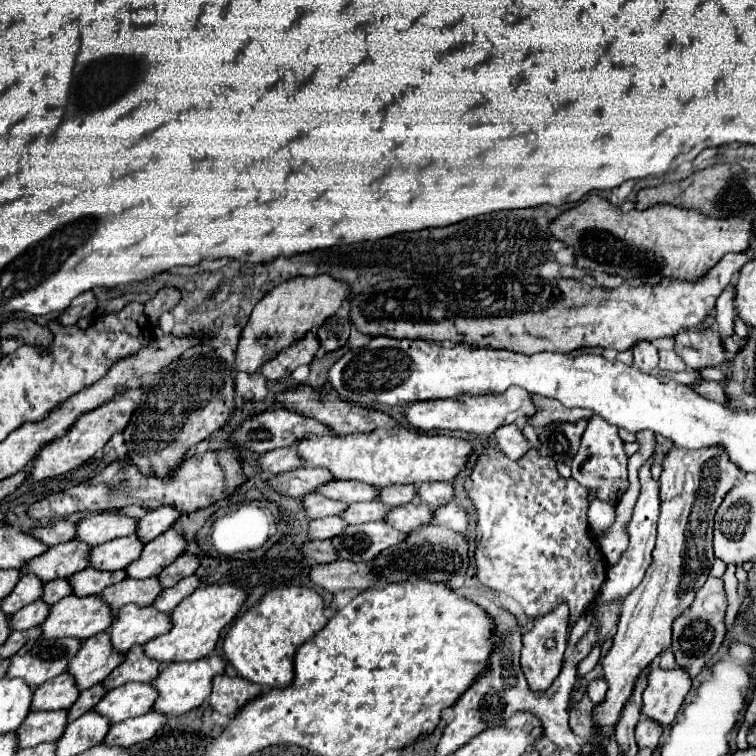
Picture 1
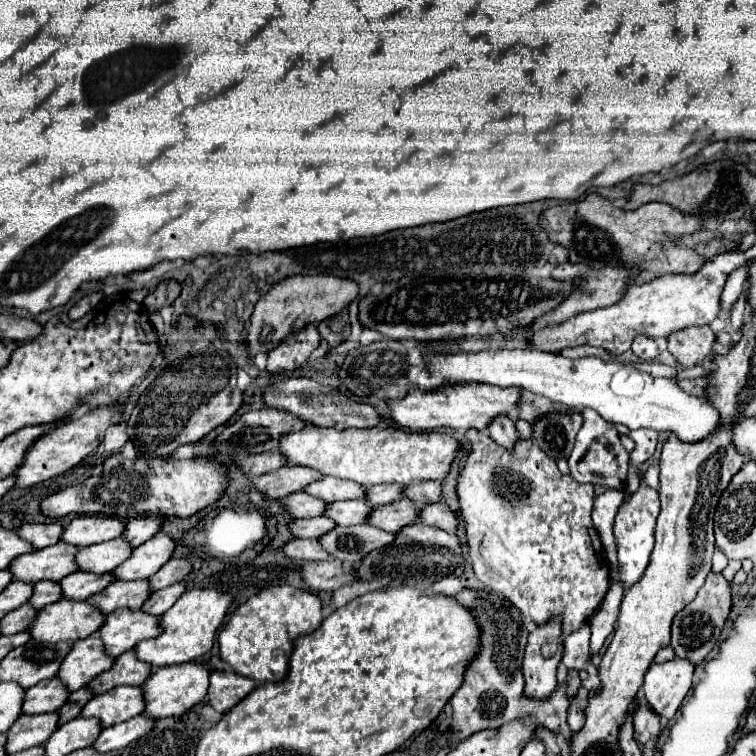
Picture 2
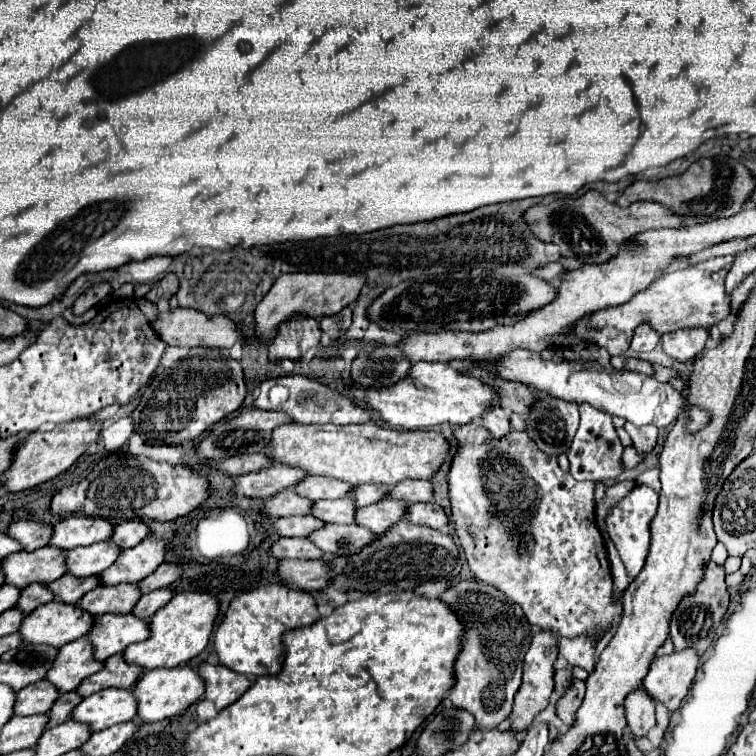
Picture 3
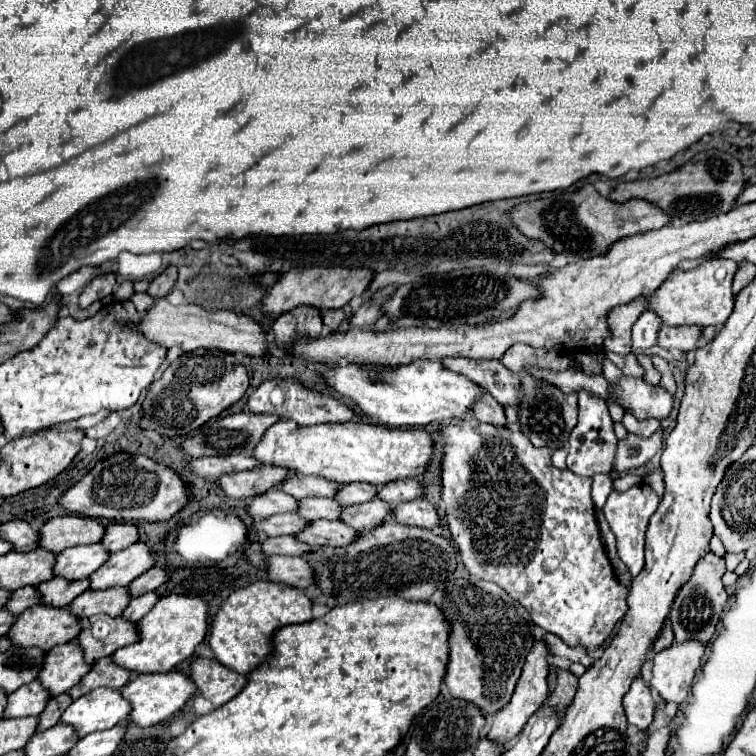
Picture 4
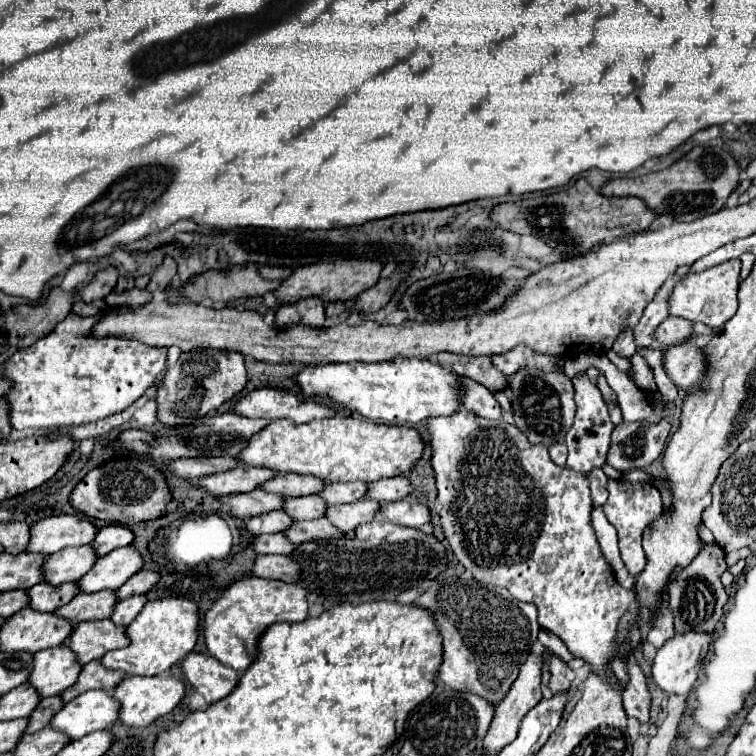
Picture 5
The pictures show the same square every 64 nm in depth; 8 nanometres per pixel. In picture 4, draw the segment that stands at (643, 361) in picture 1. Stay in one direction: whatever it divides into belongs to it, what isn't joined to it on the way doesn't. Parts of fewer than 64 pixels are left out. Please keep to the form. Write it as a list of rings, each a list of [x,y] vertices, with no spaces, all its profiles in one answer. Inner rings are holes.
[[[644,310],[644,314],[640,314],[636,324],[632,326],[632,348],[634,348],[634,352],[654,346],[660,326],[662,326],[660,316],[652,310]]]

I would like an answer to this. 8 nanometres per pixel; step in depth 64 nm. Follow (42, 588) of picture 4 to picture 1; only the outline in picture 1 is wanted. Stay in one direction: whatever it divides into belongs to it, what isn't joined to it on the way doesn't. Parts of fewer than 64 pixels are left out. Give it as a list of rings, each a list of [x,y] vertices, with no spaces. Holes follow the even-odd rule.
[[[84,568],[80,572],[76,572],[74,576],[70,576],[70,586],[72,586],[72,594],[76,596],[96,596],[100,594],[106,586],[116,584],[120,580],[124,580],[126,574],[120,572],[98,572],[92,568]]]

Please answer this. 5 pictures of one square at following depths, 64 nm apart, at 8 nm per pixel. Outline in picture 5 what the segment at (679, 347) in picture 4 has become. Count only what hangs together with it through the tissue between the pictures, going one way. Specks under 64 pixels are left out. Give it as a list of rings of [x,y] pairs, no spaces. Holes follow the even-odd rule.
[[[668,316],[654,332],[654,336],[664,344],[672,346],[676,342],[682,342],[682,338],[688,338],[692,334],[692,322],[676,316]]]

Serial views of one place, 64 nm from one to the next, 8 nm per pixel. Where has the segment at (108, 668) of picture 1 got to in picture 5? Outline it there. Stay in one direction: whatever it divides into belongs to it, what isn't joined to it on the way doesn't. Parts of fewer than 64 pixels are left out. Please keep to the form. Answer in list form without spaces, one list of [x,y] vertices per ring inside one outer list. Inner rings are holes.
[[[62,644],[34,654],[34,668],[28,676],[28,684],[44,698],[56,696],[72,682],[76,682],[82,666],[72,658],[72,652]]]

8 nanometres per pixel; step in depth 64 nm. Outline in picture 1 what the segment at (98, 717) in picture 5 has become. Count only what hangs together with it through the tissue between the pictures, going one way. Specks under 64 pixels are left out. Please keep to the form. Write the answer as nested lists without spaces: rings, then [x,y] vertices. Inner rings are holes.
[[[128,682],[104,694],[104,698],[92,708],[92,712],[106,716],[112,724],[118,724],[122,720],[150,712],[154,700],[156,690],[152,684]]]

